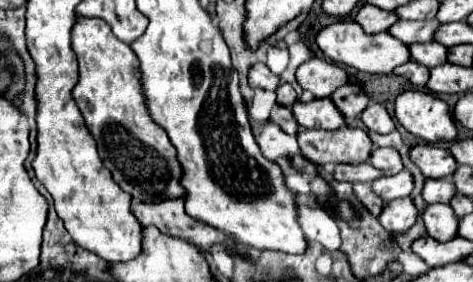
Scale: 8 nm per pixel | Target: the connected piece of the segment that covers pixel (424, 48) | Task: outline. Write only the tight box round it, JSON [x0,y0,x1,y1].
[409,42,447,68]

